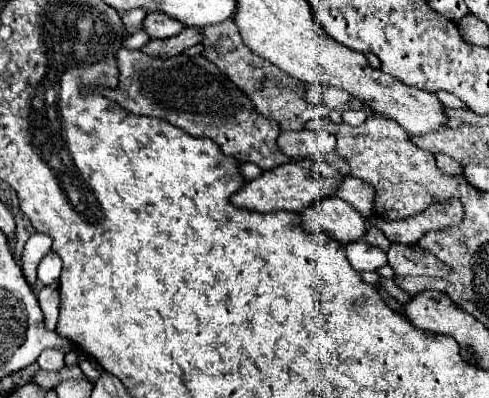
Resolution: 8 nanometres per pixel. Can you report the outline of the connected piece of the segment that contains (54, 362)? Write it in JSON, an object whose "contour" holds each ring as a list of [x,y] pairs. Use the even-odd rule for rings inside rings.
{"contour":[[[48,350],[48,352],[40,354],[38,366],[40,366],[42,370],[48,370],[48,372],[60,372],[60,370],[64,368],[64,354],[62,354],[62,352]]]}

